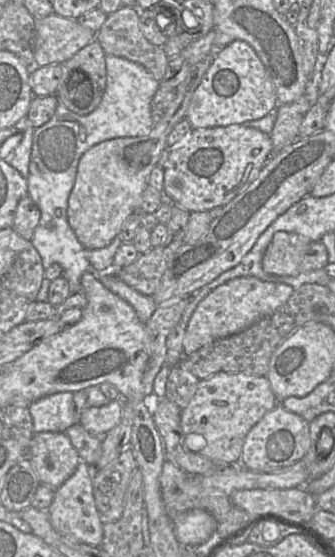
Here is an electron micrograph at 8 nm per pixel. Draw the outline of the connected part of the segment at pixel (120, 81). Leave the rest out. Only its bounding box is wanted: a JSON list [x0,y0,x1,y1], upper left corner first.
[27,55,160,324]

